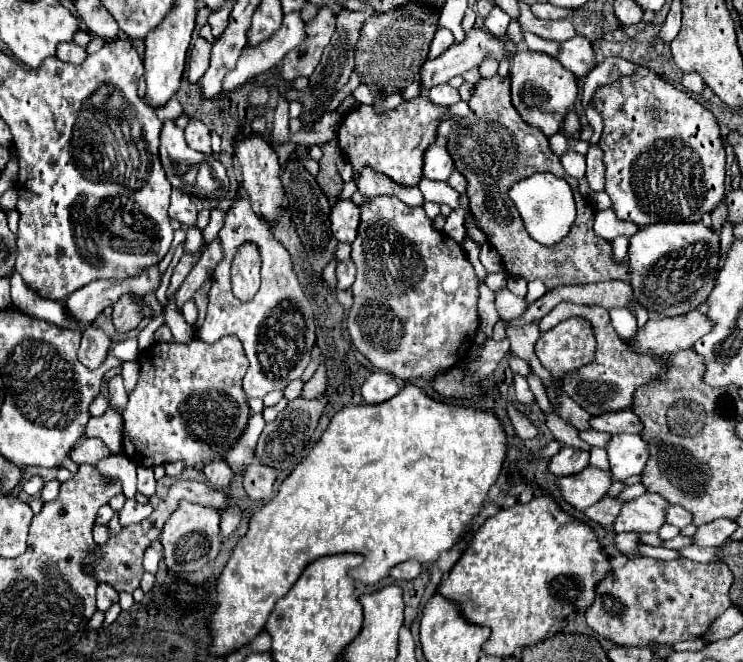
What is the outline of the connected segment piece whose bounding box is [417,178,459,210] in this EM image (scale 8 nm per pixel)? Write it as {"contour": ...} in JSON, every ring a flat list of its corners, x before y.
{"contour":[[421,178,417,188,421,190,425,200,431,200,431,202,437,202,437,204,445,204,451,210,455,210,459,206,459,194,451,186,447,186,447,182,433,182,433,180]]}

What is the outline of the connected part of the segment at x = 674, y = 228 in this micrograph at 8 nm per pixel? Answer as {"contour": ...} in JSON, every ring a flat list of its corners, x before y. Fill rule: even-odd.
{"contour":[[703,222,649,224,629,238,627,260,633,298,657,316,681,316,705,302,715,286,719,238]]}

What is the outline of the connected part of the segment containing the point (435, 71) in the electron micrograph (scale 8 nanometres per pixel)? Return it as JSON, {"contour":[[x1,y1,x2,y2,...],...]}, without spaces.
{"contour":[[479,28,469,30,461,44,453,44,439,58,427,60,421,66,421,72,419,72,421,92,427,92,437,84,445,84,447,80,451,80,457,74,463,74,465,70,477,68,483,56,487,54,493,56,495,60,501,60,505,56,505,50,503,50,505,42,507,40,497,40,487,30,479,30]]}

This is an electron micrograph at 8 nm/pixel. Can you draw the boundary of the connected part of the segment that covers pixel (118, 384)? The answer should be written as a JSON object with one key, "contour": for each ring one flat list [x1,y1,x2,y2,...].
{"contour":[[119,374,119,376,109,380,109,408,123,414,125,406,127,406,127,392,125,392,125,386,123,386,123,378]]}

